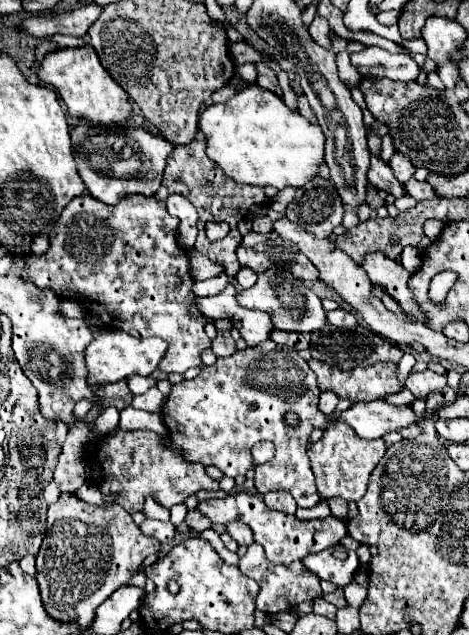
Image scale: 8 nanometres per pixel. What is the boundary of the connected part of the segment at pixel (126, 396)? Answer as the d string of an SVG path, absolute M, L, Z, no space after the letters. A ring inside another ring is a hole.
M124 380L116 384L106 384L102 388L94 388L94 394L102 400L104 406L116 406L118 410L130 406L132 402L132 392L128 390Z

